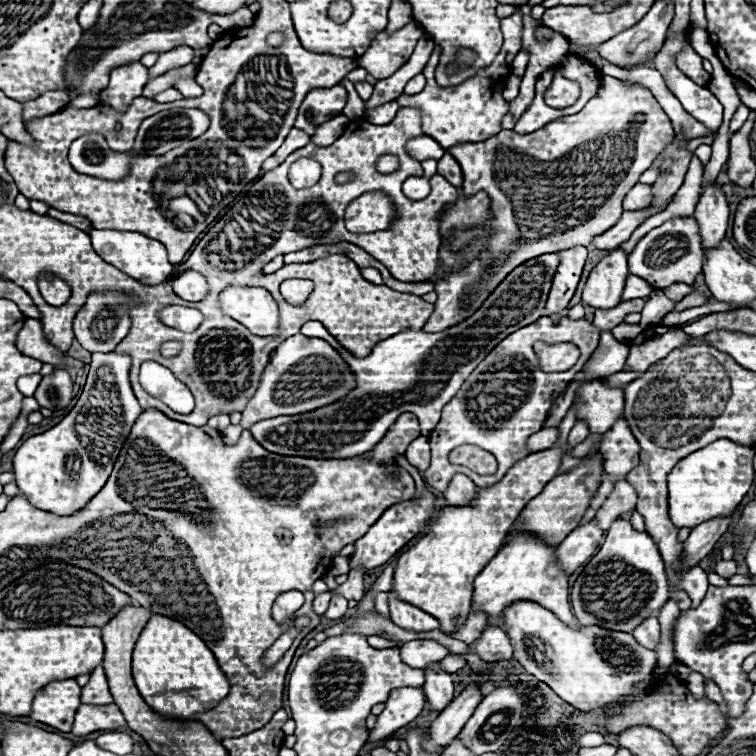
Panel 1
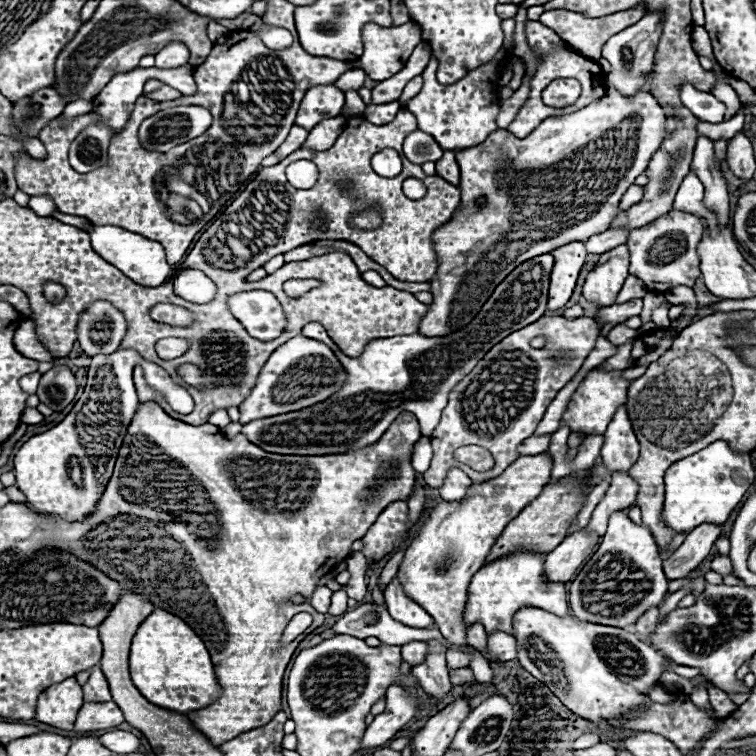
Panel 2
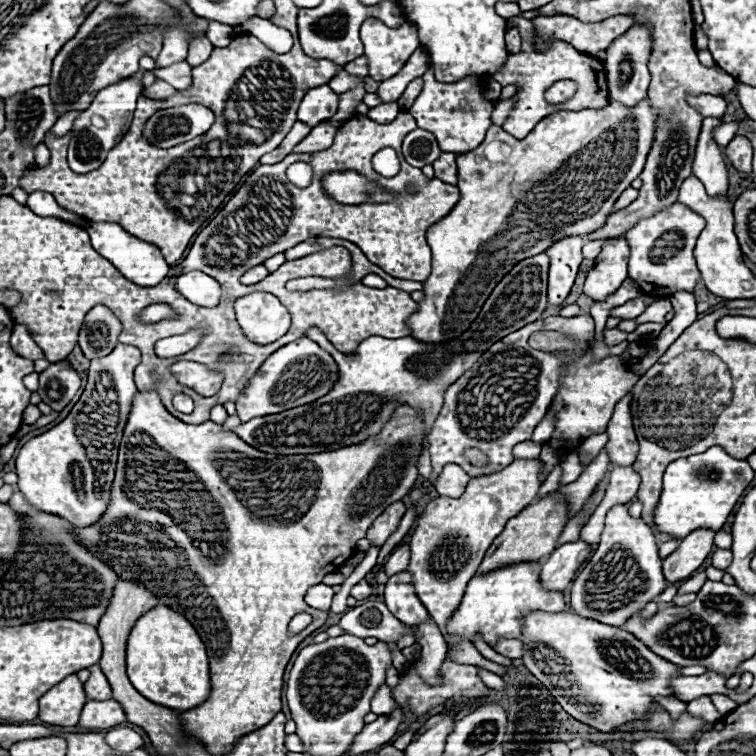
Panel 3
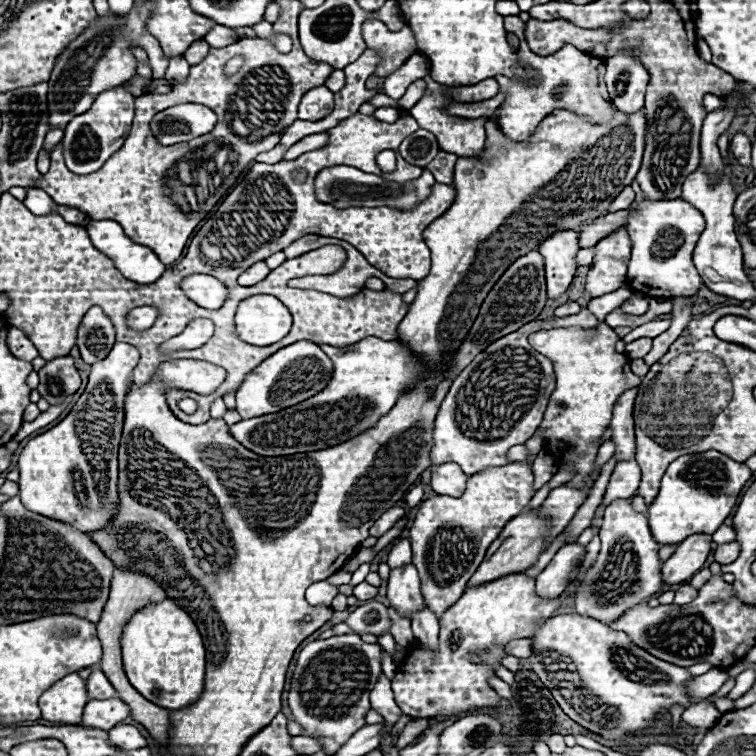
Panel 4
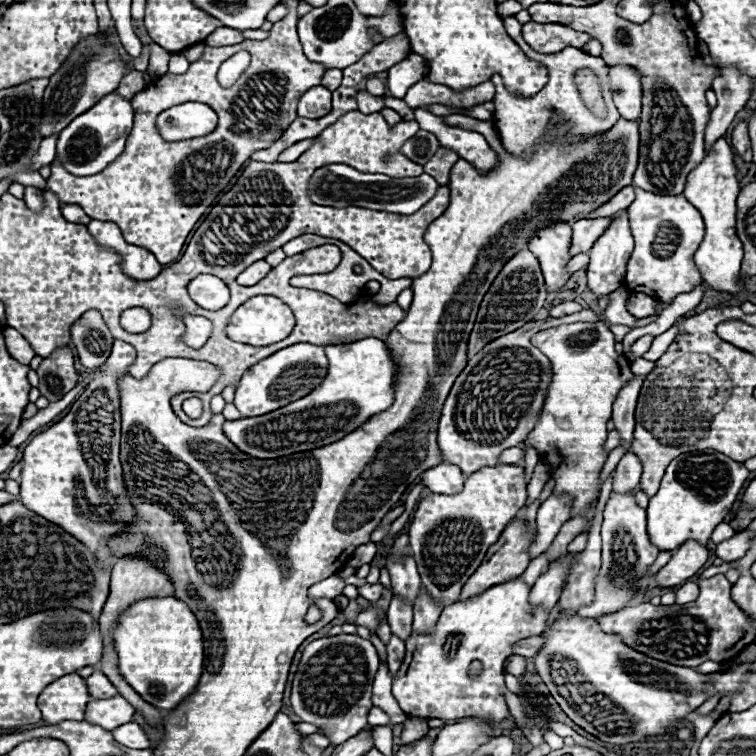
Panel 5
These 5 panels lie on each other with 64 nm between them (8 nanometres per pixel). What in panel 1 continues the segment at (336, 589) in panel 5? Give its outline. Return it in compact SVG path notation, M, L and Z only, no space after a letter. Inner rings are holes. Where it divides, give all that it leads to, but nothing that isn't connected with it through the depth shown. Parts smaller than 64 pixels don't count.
M324 592L324 594L316 596L316 598L314 598L314 602L312 602L312 610L314 610L318 616L322 616L322 614L326 612L326 608L328 608L330 598L332 598L332 594L330 594L330 592Z

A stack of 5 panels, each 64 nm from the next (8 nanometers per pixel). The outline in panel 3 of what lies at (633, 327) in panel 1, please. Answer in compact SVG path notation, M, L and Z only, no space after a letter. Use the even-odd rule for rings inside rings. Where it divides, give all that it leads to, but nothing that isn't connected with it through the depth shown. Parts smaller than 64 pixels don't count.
M618 328L604 330L604 340L606 340L606 344L610 344L610 346L620 344L622 340L626 340L626 336L628 336L628 332L622 332L622 330L618 330Z

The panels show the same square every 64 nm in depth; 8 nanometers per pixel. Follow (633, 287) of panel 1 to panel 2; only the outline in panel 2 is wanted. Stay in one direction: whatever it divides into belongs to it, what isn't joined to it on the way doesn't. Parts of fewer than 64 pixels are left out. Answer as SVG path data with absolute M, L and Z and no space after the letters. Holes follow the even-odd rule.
M628 276L626 282L624 282L624 288L620 290L618 298L616 298L616 304L622 304L622 302L630 302L634 298L642 298L644 294L648 292L648 288L642 284L642 280L634 278L634 276Z

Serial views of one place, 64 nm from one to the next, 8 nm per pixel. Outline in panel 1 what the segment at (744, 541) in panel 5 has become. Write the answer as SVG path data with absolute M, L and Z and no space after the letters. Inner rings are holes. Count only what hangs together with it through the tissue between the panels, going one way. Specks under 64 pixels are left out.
M720 560L720 562L716 564L714 572L720 574L722 578L730 578L730 576L734 576L734 574L738 572L738 564L736 564L734 560Z

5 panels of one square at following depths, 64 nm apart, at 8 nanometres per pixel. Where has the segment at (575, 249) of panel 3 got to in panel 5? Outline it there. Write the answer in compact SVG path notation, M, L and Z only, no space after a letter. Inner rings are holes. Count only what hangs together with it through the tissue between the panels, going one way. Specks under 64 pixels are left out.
M552 224L552 226L540 230L530 240L530 250L540 260L548 292L558 292L570 278L570 274L566 270L566 264L572 258L570 244L572 244L572 226L570 224Z

